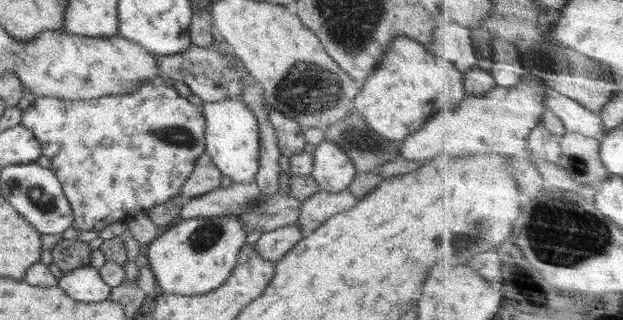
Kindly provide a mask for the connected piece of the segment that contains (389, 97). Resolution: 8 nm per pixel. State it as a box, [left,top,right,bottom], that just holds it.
[353,36,470,143]

